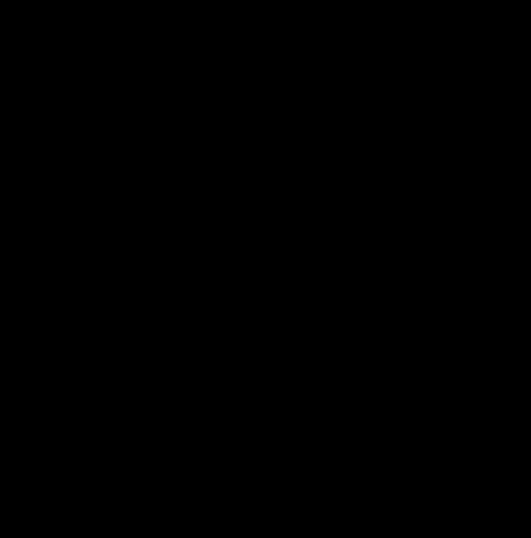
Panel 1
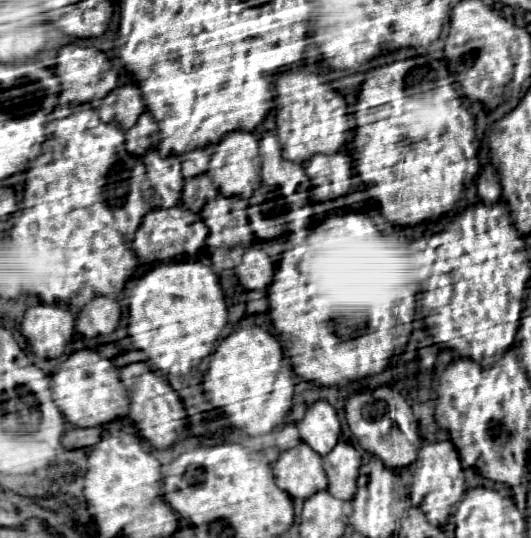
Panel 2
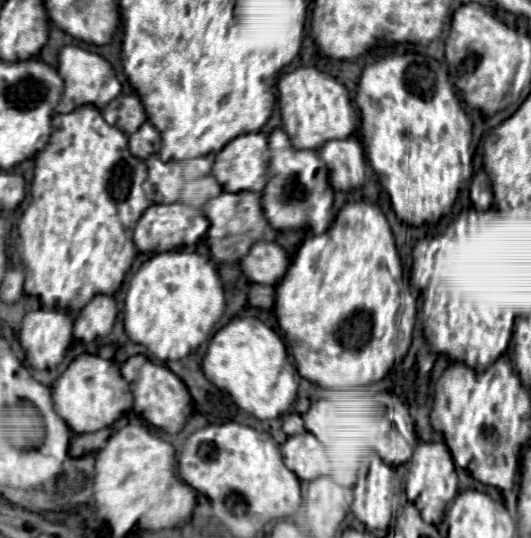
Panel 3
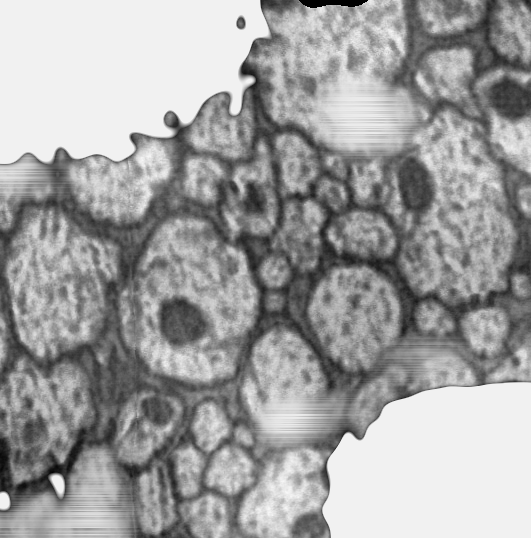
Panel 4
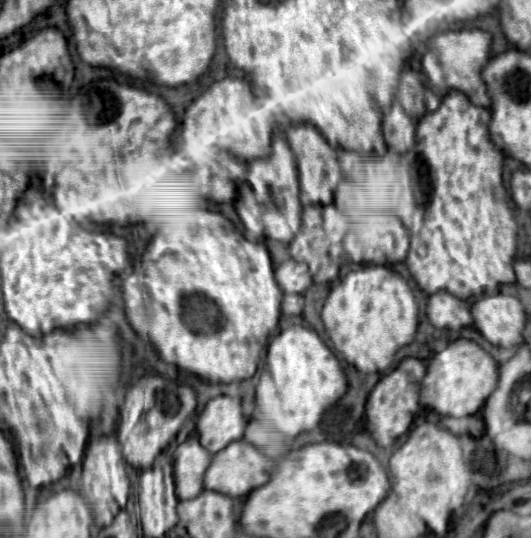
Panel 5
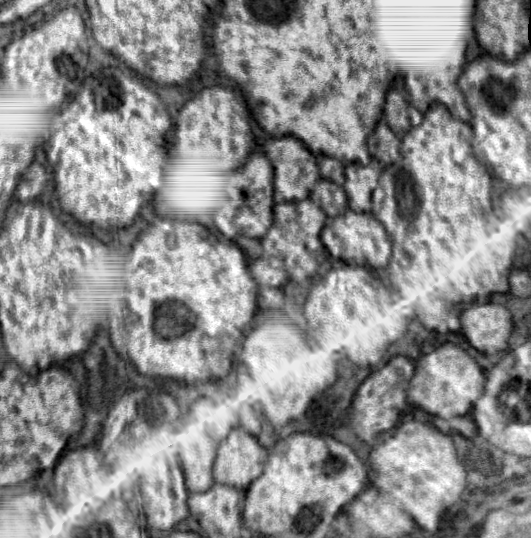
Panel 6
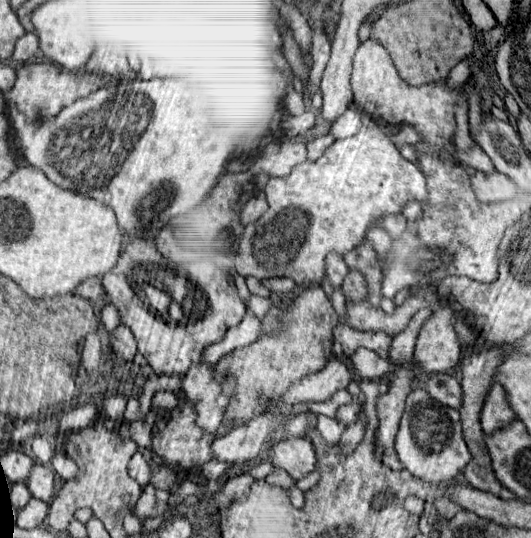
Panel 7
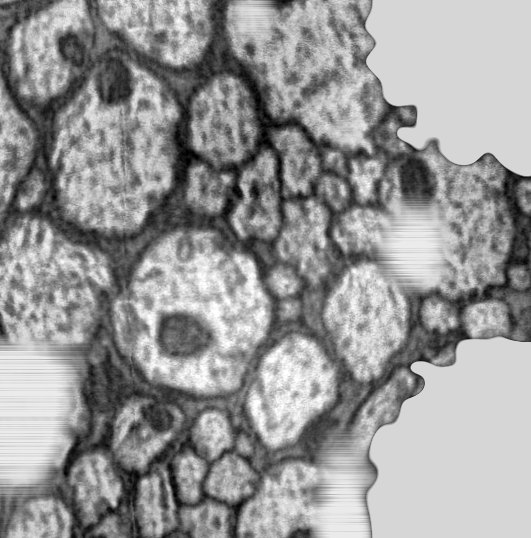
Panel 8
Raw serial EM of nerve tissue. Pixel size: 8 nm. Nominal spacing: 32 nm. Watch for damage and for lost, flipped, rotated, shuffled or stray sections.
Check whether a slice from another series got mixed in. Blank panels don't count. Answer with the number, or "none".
7

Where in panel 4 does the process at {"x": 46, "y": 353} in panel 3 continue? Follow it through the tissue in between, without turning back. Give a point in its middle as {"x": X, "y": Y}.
{"x": 485, "y": 329}

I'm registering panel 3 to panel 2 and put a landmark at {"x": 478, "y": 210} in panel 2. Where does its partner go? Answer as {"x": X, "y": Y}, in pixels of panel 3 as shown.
{"x": 470, "y": 215}

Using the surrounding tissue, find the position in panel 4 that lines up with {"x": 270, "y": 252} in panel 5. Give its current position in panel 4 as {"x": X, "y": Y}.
{"x": 250, "y": 250}

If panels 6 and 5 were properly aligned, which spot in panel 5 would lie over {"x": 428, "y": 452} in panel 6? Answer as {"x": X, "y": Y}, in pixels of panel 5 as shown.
{"x": 438, "y": 454}

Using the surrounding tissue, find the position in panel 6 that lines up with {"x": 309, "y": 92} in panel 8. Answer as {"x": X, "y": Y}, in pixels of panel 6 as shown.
{"x": 307, "y": 106}

